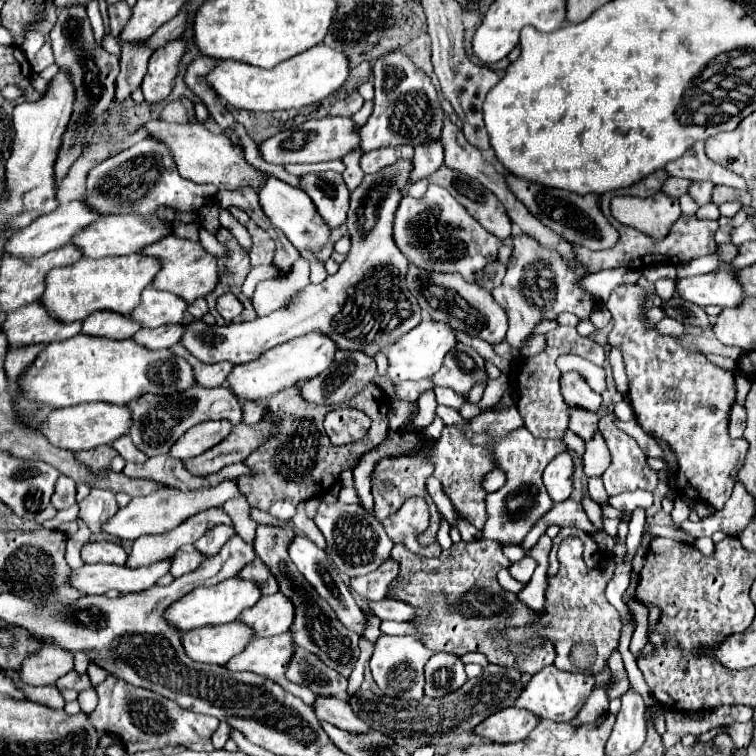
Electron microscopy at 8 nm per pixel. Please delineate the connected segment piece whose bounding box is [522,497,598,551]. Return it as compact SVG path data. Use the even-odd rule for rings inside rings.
M572 497L562 501L562 503L556 503L542 519L538 519L538 523L534 523L534 527L530 529L530 533L526 535L526 539L522 541L522 549L530 549L536 545L536 541L544 535L544 531L550 527L550 525L560 525L560 527L578 527L582 531L588 531L588 533L594 533L598 531L594 527L594 523L586 517L580 501L574 501Z

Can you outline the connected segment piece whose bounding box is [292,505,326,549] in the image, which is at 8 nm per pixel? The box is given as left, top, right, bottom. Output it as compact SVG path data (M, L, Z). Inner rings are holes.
M298 505L298 513L296 513L296 517L292 519L292 523L294 523L294 527L300 531L300 533L304 533L308 539L312 539L318 547L326 547L326 541L324 541L324 535L320 533L320 529L316 527L316 523L312 521L312 519L308 519L306 517L306 513L304 513L304 505Z

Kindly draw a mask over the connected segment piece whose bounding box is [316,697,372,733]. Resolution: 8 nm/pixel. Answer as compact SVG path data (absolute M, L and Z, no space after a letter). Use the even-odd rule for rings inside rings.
M318 697L316 701L316 715L320 721L328 721L334 727L348 731L348 733L368 733L372 727L368 727L362 719L354 715L350 705L338 697Z

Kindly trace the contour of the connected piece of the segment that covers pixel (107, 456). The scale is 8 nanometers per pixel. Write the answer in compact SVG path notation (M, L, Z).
M102 445L102 447L96 447L96 449L90 449L90 451L80 451L76 455L76 459L90 467L92 471L108 471L110 467L110 461L116 457L118 453L110 447L110 445Z

